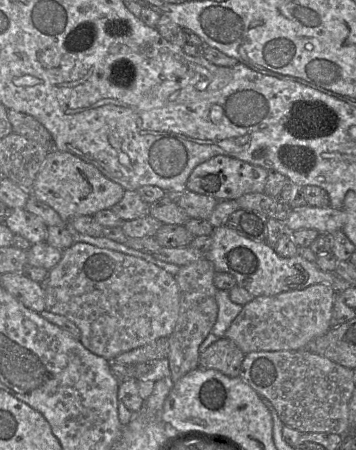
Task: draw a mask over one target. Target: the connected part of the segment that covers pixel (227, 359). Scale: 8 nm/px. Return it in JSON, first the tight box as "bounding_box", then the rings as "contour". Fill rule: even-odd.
{"bounding_box":[199,338,245,378],"contour":[[[219,338],[200,353],[199,367],[217,370],[228,377],[236,378],[240,375],[245,355],[232,340]]]}

